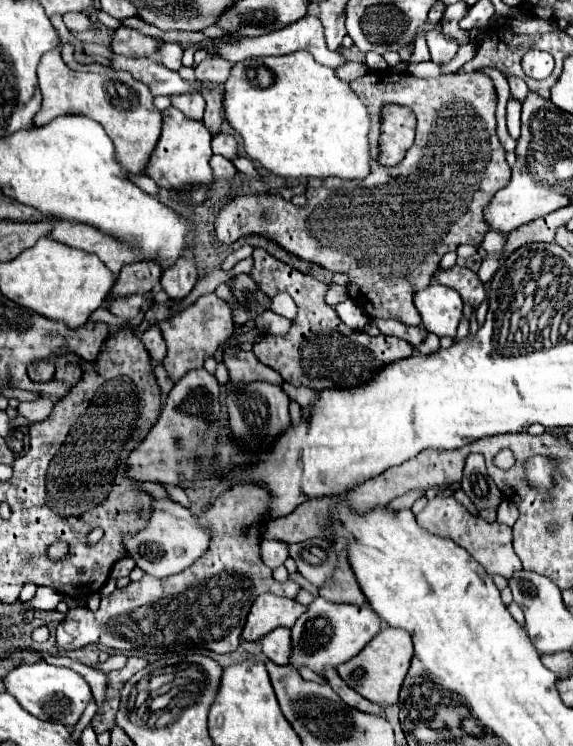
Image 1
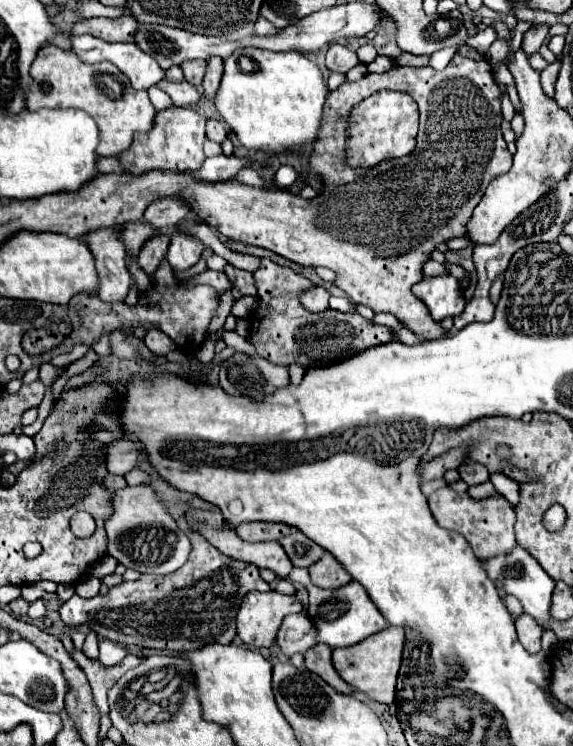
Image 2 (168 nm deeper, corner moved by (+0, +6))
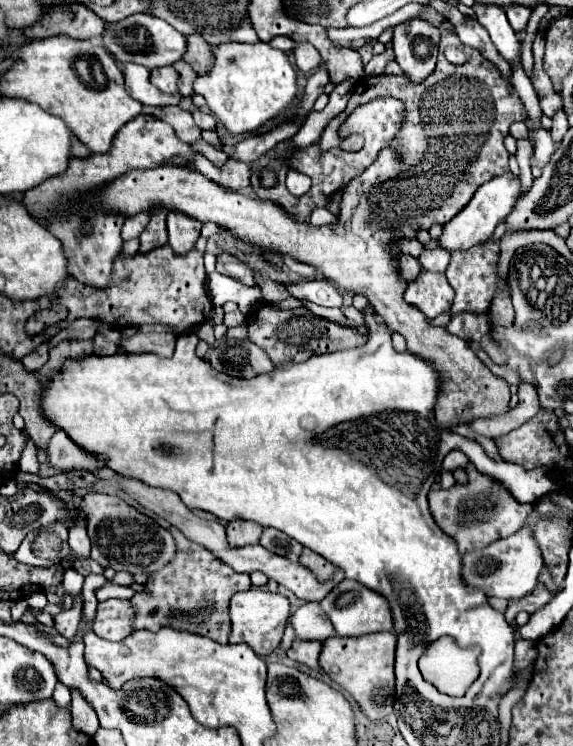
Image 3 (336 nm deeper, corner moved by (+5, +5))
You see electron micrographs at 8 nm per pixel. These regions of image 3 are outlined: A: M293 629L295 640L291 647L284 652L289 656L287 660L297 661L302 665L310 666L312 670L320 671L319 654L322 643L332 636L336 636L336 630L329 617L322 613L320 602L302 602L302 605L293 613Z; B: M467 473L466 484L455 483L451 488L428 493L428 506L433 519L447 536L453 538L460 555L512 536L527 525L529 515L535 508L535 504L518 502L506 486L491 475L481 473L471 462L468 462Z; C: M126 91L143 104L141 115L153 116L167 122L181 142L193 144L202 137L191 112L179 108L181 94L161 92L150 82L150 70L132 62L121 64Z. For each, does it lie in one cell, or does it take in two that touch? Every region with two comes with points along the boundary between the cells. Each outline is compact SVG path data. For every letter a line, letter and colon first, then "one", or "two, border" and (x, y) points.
A: two, border (295, 637), (306, 640), (317, 639), (322, 642)
B: one
C: two, border (144, 105), (163, 106), (172, 104), (176, 106)

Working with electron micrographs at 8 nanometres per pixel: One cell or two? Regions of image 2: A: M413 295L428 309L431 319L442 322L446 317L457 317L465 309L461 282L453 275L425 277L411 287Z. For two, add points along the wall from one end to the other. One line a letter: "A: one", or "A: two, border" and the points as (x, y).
A: one

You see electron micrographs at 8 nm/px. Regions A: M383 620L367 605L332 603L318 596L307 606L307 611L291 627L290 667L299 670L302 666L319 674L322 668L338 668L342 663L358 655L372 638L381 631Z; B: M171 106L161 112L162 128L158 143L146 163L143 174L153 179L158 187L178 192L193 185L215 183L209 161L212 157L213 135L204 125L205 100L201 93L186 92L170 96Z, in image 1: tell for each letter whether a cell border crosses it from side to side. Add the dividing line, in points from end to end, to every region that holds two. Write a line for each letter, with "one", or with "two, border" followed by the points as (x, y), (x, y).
A: one
B: two, border (171, 106), (175, 106), (190, 118), (200, 121)

